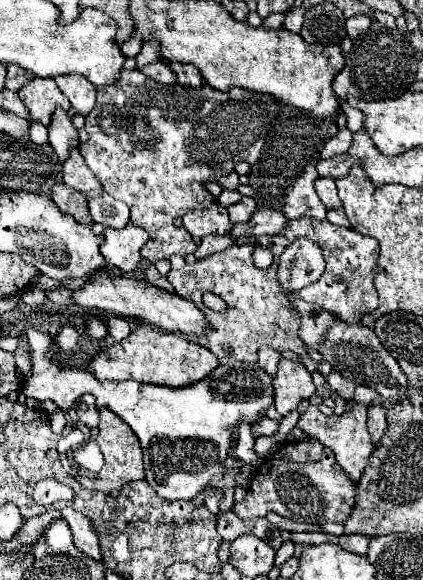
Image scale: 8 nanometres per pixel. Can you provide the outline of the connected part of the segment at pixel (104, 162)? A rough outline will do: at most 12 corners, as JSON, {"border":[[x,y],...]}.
{"border":[[239,86],[97,88],[79,146],[147,230],[197,250],[173,220],[255,164],[285,104]]}

